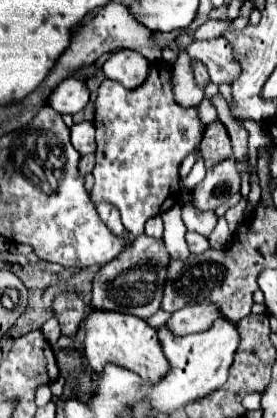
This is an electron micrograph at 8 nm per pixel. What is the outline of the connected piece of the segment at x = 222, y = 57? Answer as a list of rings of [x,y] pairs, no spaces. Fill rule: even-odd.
[[[223,37],[211,41],[193,41],[187,45],[187,53],[191,59],[203,61],[209,71],[209,79],[215,85],[231,83],[241,73],[239,63],[233,59],[233,49]]]

